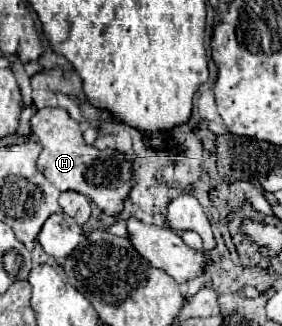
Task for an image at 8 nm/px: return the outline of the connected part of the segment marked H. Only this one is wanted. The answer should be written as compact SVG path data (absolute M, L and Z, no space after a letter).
M63 108L37 110L31 116L31 130L39 138L39 144L43 146L37 160L37 168L57 190L81 192L111 216L123 210L123 200L129 196L133 180L131 176L121 176L121 164L117 152L85 146L79 124Z

